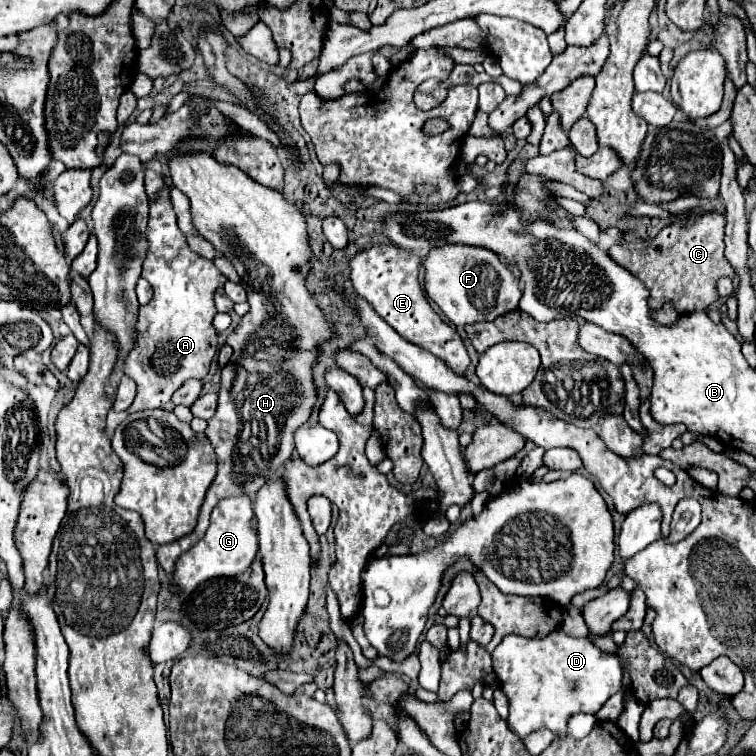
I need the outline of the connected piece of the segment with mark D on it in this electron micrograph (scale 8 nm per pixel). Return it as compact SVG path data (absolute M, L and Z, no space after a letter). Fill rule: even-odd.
M562 629L546 639L506 635L492 653L492 667L510 701L508 727L520 739L538 729L548 729L558 739L566 739L572 715L598 713L604 701L618 693L622 685L622 665L616 655L602 653L590 639L568 637Z

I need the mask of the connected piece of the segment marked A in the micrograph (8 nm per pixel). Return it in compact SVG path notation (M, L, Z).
M166 187L160 191L156 201L150 201L148 243L150 247L142 277L152 285L154 297L150 303L140 307L136 323L140 339L124 365L124 373L138 385L138 395L128 407L128 413L164 407L172 393L188 379L206 377L218 349L218 335L212 327L212 319L216 315L214 291L226 283L226 277L212 261L190 251L186 237L178 231Z

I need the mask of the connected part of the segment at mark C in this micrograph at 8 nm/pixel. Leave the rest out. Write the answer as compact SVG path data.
M690 213L690 217L676 217L670 227L664 227L654 239L626 239L608 249L608 255L636 279L642 279L650 291L648 307L660 309L672 303L680 315L692 311L706 311L718 301L716 283L720 277L732 277L734 269L725 257L724 225L726 219L718 213Z

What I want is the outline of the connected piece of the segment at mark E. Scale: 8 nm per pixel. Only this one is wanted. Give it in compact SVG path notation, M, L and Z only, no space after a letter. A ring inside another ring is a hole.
M374 245L366 251L360 251L350 261L350 267L350 279L356 293L364 297L390 327L394 327L406 341L412 341L418 347L430 351L434 357L444 359L446 367L450 367L456 375L464 375L470 365L468 351L460 335L440 319L440 315L426 299L426 293L418 281L420 257L394 245Z

